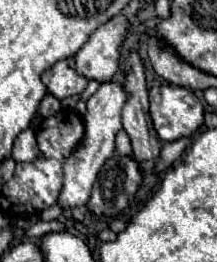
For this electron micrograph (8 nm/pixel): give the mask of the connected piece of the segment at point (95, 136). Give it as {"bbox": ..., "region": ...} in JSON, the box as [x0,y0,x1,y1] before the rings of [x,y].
{"bbox":[57,80,129,210],"region":[[[115,80],[103,82],[99,86],[99,90],[87,100],[85,138],[83,138],[81,146],[65,162],[65,180],[63,180],[63,188],[59,192],[59,198],[57,198],[57,204],[63,210],[87,204],[93,180],[97,178],[97,172],[101,170],[105,160],[115,150],[115,136],[123,128],[121,126],[121,108],[123,108],[125,100],[129,100],[129,94],[125,92],[125,86],[121,82],[115,82]]]}

